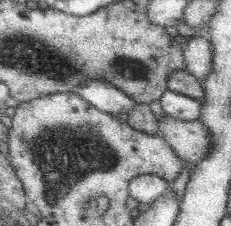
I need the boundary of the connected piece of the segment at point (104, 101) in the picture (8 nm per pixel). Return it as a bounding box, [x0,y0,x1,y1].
[76,81,135,115]

